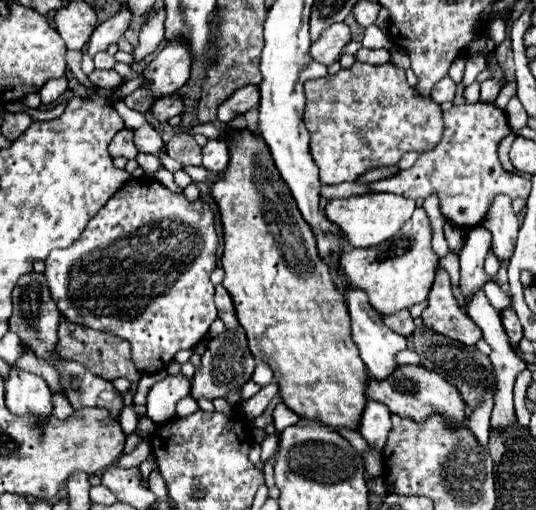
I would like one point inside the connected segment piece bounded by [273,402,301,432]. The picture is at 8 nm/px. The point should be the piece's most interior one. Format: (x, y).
(284, 416)

